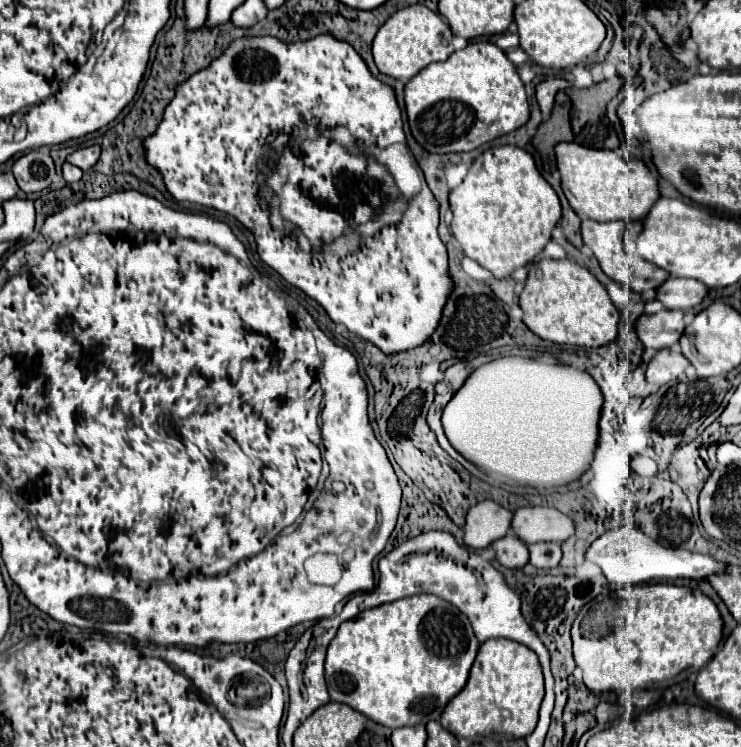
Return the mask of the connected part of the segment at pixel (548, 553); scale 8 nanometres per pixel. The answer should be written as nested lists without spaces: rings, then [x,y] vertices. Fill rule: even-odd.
[[[536,543],[536,545],[528,545],[530,551],[530,565],[538,567],[538,569],[552,569],[560,563],[562,551],[560,551],[560,543]]]

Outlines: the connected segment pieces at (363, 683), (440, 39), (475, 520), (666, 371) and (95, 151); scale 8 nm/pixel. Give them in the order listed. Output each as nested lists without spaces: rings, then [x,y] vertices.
[[[422,593],[366,609],[358,617],[344,621],[330,641],[324,677],[332,701],[354,707],[374,723],[398,729],[440,719],[448,701],[466,685],[478,647],[480,641],[472,635],[472,625],[462,611],[436,595]]]
[[[410,5],[410,7],[396,11],[380,27],[380,31],[376,33],[376,39],[372,43],[372,55],[374,55],[374,63],[380,73],[406,83],[418,71],[422,71],[426,65],[448,59],[454,51],[450,41],[452,41],[452,31],[438,13],[430,11],[424,5]]]
[[[482,501],[470,507],[464,525],[464,543],[472,549],[484,549],[504,537],[510,529],[512,513],[494,501]]]
[[[666,347],[658,351],[652,361],[646,367],[646,381],[650,385],[664,385],[670,381],[676,381],[684,375],[684,369],[688,367],[688,359],[682,355],[680,347]]]
[[[90,145],[90,147],[82,147],[78,151],[74,151],[72,155],[68,155],[68,163],[80,167],[82,171],[90,171],[94,167],[94,163],[100,157],[100,145]]]

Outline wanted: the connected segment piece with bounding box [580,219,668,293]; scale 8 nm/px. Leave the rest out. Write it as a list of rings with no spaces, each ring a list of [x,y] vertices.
[[[586,219],[580,227],[580,233],[582,233],[582,239],[584,243],[594,251],[602,271],[610,277],[610,279],[616,279],[616,281],[622,281],[624,285],[628,285],[632,291],[636,293],[648,293],[648,291],[654,291],[660,283],[664,283],[664,279],[668,279],[668,273],[662,271],[660,267],[640,259],[638,255],[628,255],[624,251],[624,245],[622,245],[622,233],[624,233],[624,227],[626,223],[624,221],[610,221],[610,223],[598,223],[594,219]]]

